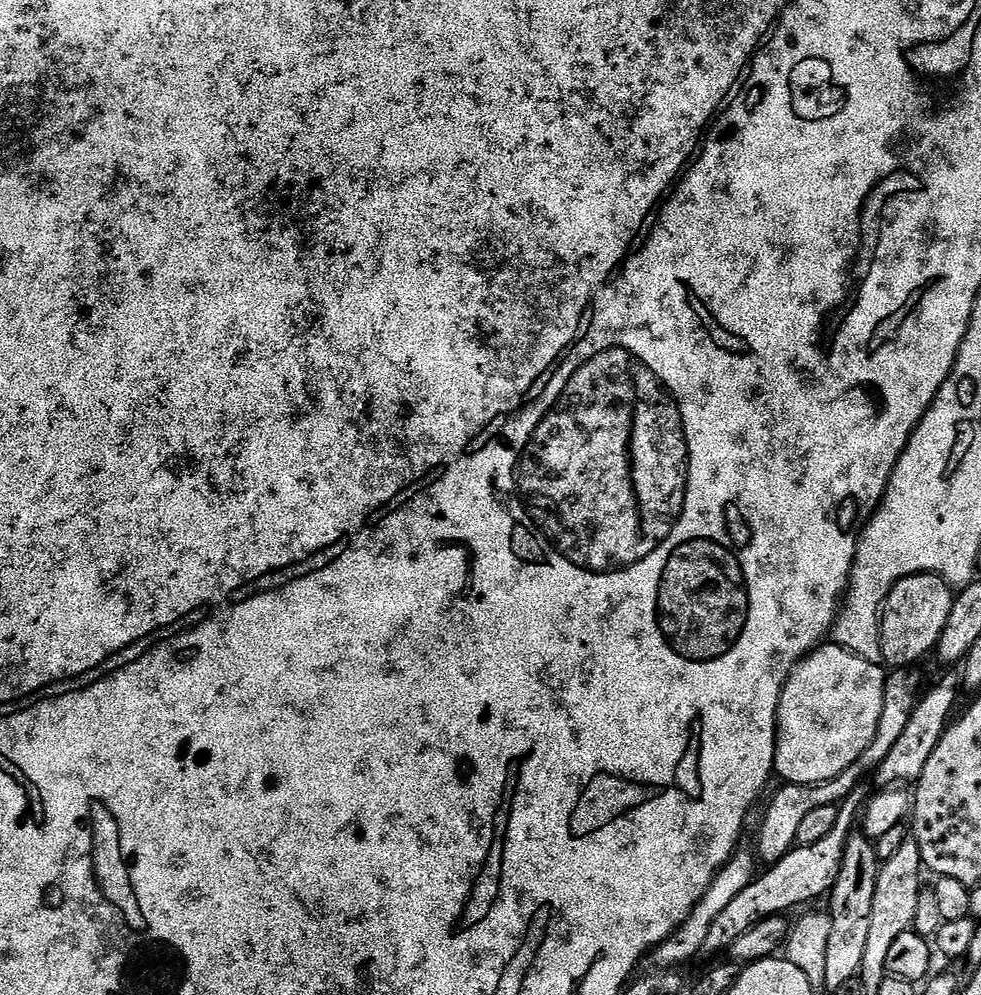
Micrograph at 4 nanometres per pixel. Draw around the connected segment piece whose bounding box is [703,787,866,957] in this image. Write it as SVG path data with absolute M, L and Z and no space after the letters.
M854 789L839 805L838 822L822 842L802 844L793 847L791 852L783 856L777 864L771 865L768 872L761 871L728 905L710 922L710 930L706 930L703 955L716 956L719 952L727 953L750 926L762 922L771 916L784 916L791 908L799 904L808 904L811 900L827 897L831 893L834 882L838 878L838 870L842 870L842 854L846 850L848 837L853 835L852 823L857 823L858 813L865 807L865 789Z

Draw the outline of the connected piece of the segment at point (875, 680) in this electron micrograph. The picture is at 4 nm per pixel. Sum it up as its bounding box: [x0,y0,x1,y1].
[774,642,886,784]

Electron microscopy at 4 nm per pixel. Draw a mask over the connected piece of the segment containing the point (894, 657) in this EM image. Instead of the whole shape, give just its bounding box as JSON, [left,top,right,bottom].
[880,573,955,669]

